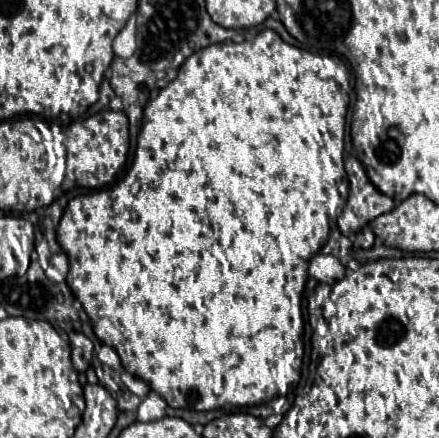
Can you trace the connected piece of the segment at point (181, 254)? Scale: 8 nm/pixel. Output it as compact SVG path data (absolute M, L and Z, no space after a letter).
M263 30L253 40L241 44L213 44L197 50L197 54L181 64L177 78L159 90L157 98L147 102L143 112L145 124L139 132L135 160L127 176L111 190L77 196L67 204L57 228L57 240L69 256L69 288L85 308L95 336L103 344L111 344L123 368L147 382L171 408L215 410L225 404L257 406L276 396L286 396L292 385L299 382L303 360L295 364L295 359L305 354L303 331L309 321L305 292L309 258L323 248L330 232L337 228L338 215L349 195L343 152L349 154L353 147L351 120L355 101L349 103L351 90L349 68L343 60L336 55L311 54L291 46L273 30Z

